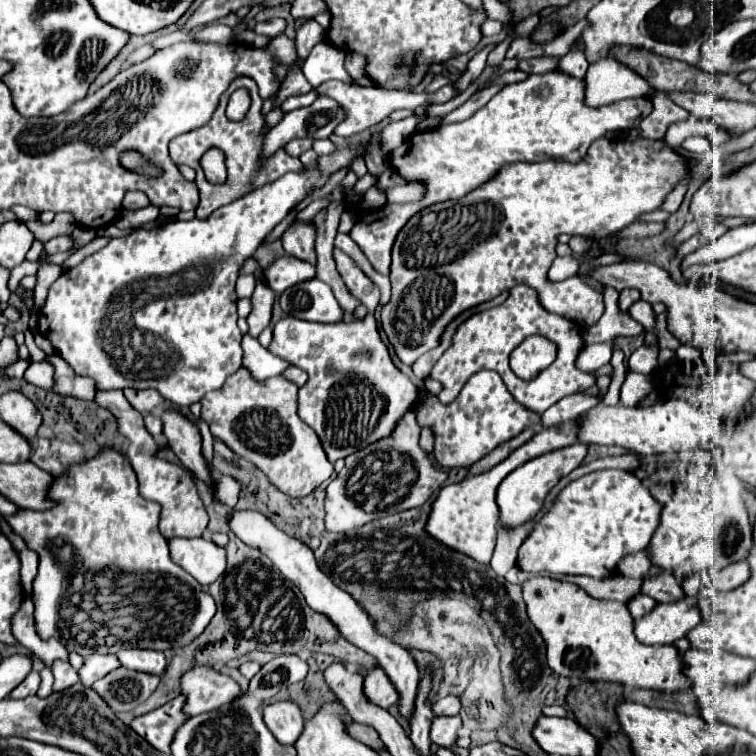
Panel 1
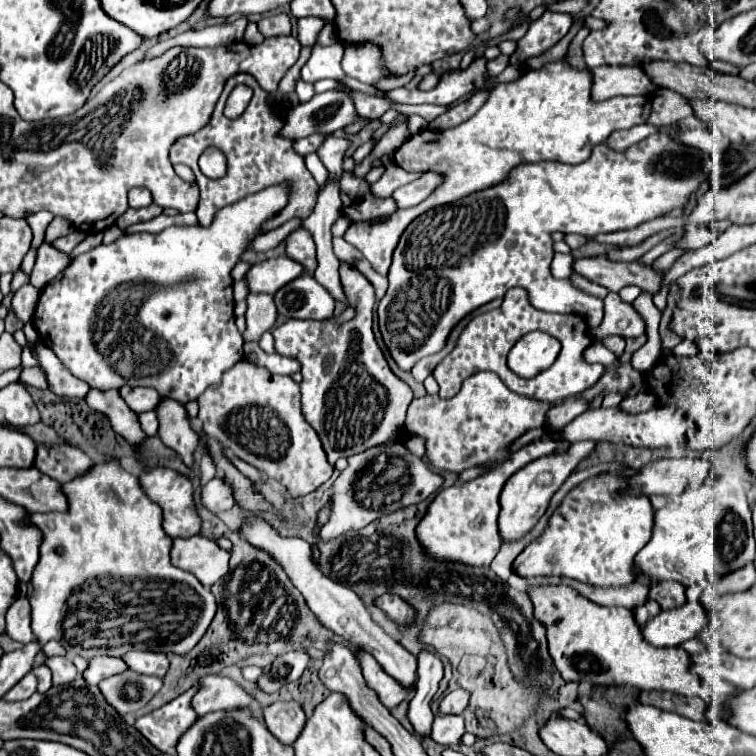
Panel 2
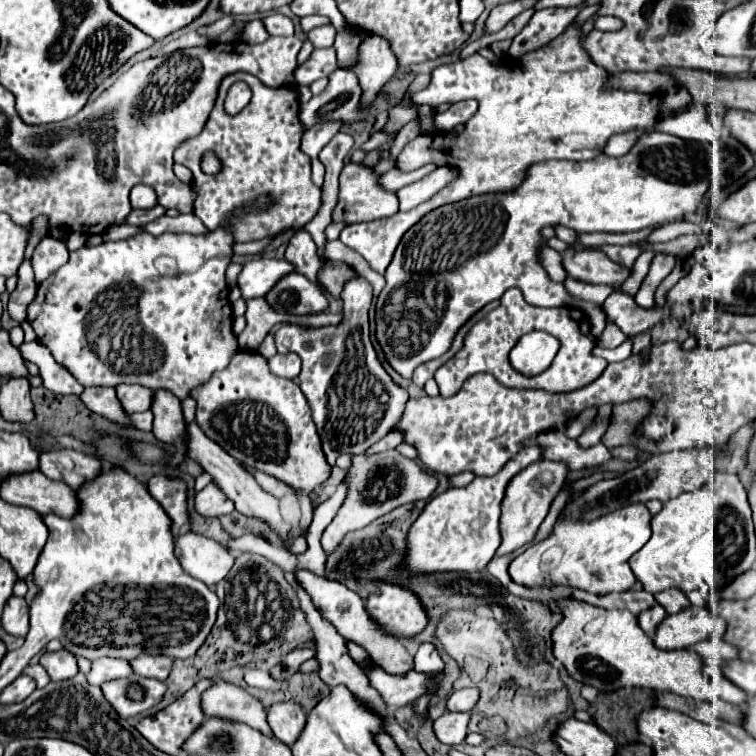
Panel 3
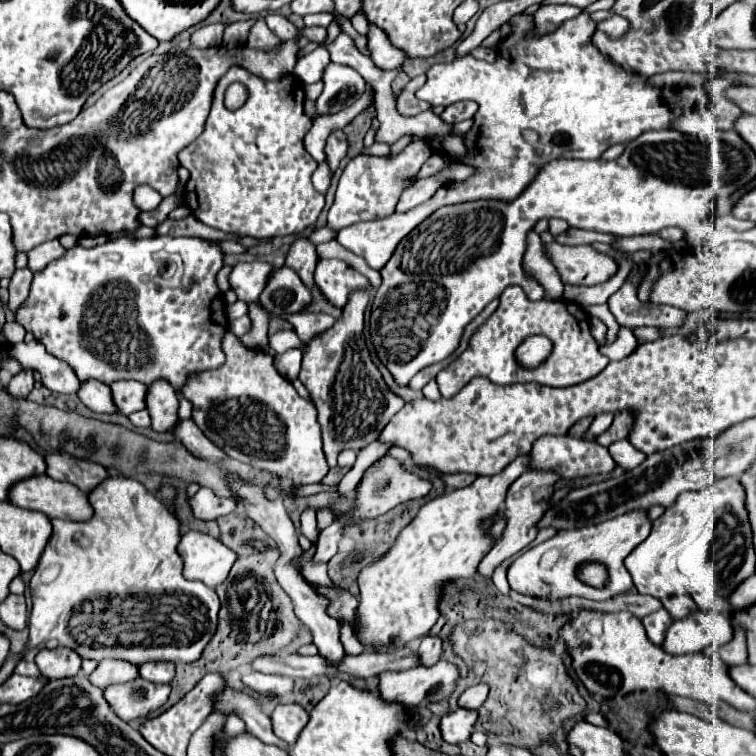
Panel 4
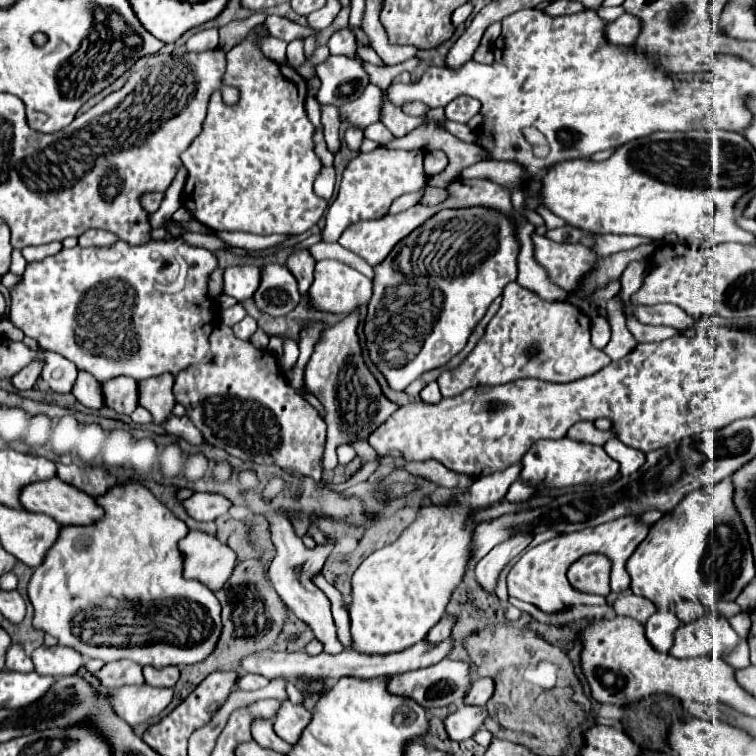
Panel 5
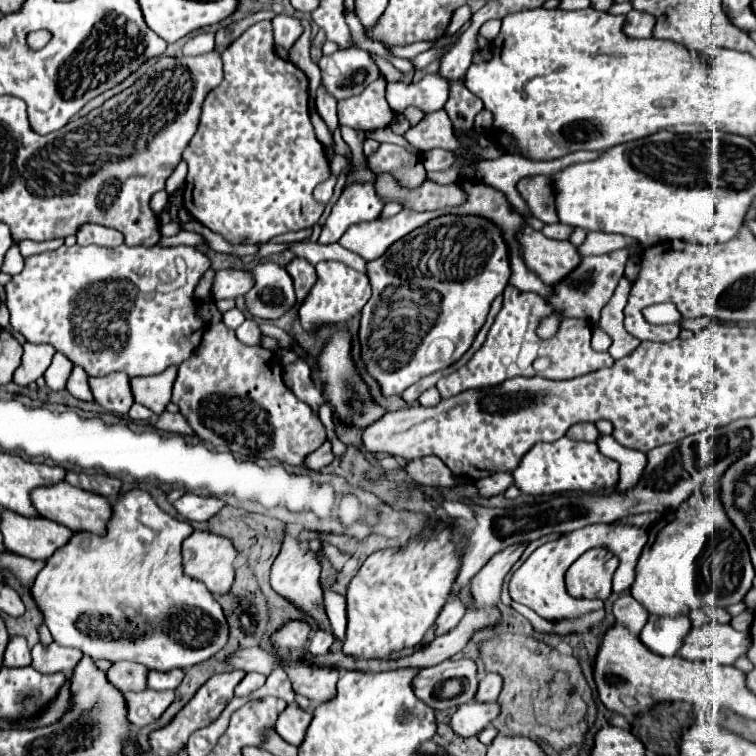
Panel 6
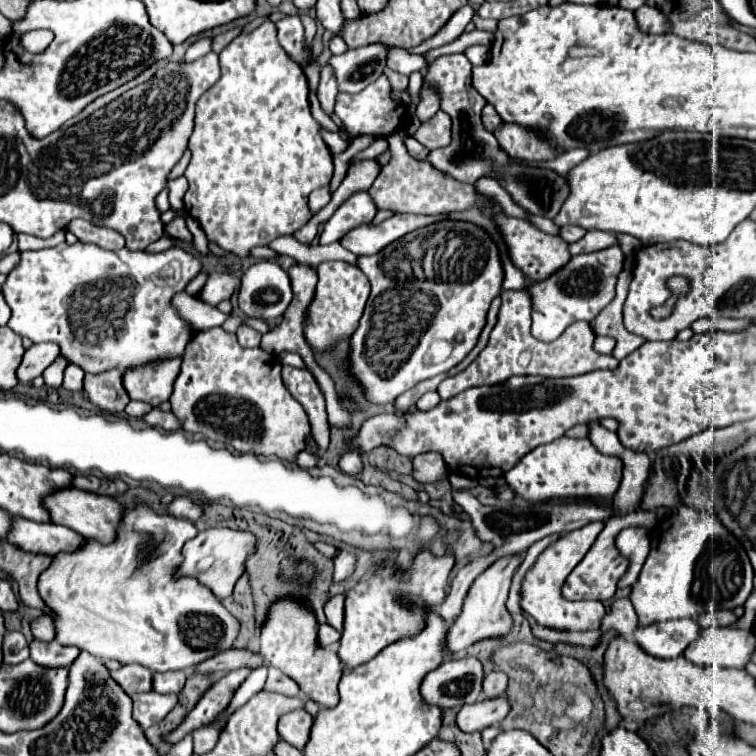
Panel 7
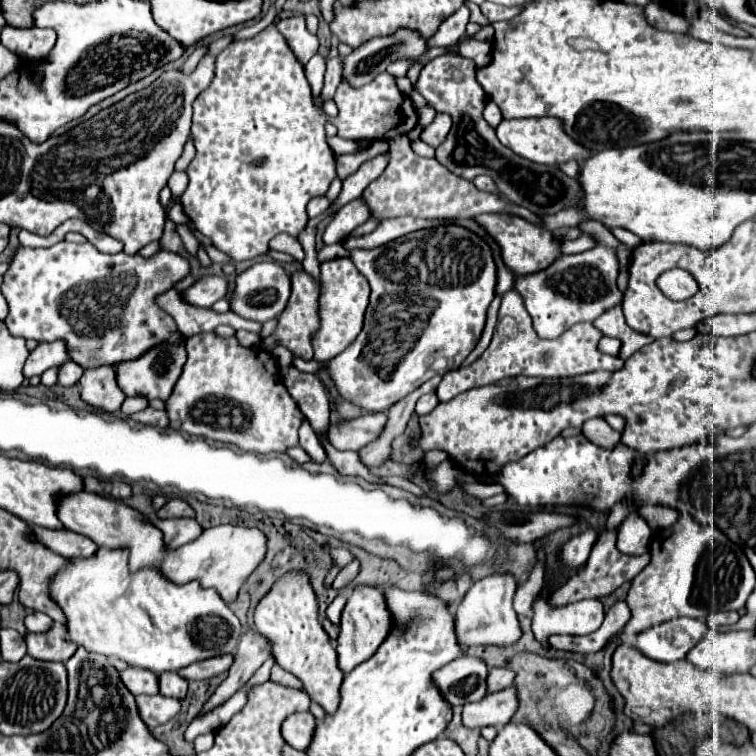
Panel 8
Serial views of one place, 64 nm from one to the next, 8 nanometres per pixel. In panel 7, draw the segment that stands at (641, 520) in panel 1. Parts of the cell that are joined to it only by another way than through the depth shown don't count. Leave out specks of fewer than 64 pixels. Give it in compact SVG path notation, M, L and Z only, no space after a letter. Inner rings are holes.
M592 522L580 530L560 536L554 544L550 544L546 550L540 552L540 556L536 558L532 568L522 578L520 606L524 610L528 610L540 624L544 624L548 628L558 628L558 630L598 630L600 628L600 620L604 616L602 602L598 602L598 600L580 600L580 602L566 600L562 596L562 582L572 572L572 568L584 558L584 554L590 550L590 546L596 542L602 528L604 528L602 522ZM624 528L616 536L616 548L628 560L628 570L618 582L618 588L631 587L637 580L644 558L650 552L650 538L646 528Z

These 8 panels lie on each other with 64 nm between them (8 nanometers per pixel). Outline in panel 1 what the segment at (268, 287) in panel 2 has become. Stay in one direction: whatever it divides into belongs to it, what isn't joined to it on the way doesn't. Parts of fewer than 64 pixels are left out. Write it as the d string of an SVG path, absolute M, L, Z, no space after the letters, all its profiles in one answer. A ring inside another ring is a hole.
M282 256L264 270L264 276L274 292L284 292L290 286L316 278L316 266L292 256Z

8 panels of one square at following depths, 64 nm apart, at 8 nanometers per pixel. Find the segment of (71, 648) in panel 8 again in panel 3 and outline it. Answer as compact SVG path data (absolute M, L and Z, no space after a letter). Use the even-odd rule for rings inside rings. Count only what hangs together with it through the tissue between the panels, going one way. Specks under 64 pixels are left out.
M60 650L60 652L46 652L42 658L40 658L40 664L48 670L50 678L54 682L60 682L60 680L70 680L76 676L76 658L68 652L68 650Z

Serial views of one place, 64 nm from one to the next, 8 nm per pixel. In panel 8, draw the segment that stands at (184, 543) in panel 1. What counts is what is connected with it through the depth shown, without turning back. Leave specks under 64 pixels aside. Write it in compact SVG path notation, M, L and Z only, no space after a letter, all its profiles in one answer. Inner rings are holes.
M84 490L62 496L56 502L56 516L64 528L88 536L98 546L130 546L132 570L152 566L159 571L162 570L162 574L176 584L198 580L204 588L216 588L224 602L236 600L238 588L246 582L246 578L252 574L252 570L258 566L258 562L262 562L266 554L266 536L258 528L230 524L206 528L196 540L184 544L178 550L169 550L164 544L162 532L155 526L148 526L140 512L132 510L130 506L118 500L90 494Z

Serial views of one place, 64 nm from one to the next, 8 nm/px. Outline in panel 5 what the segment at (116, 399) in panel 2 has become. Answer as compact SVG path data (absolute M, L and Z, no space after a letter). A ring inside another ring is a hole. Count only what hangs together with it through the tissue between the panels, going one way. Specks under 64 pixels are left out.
M78 372L78 380L76 380L76 386L72 388L72 394L88 408L94 408L94 410L104 408L104 394L100 390L100 382L92 378L92 374Z

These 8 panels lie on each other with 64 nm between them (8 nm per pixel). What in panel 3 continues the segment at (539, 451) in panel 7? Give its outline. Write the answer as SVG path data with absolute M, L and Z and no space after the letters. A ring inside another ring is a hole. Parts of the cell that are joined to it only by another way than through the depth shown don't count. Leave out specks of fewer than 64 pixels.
M548 430L538 434L536 442L544 448L544 458L548 460L564 460L570 470L582 470L588 466L600 466L602 462L610 460L608 448L600 442L598 446L592 446L588 450L580 448L578 442L572 442L570 438L564 438L558 430Z

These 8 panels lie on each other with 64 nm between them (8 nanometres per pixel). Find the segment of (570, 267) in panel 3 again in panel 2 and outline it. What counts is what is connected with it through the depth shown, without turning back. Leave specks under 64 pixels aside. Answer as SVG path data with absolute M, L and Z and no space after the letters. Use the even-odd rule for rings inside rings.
M606 256L576 260L574 270L612 292L620 292L624 286L638 286L642 292L654 296L662 288L664 280L662 272L642 264L640 260L612 262Z

